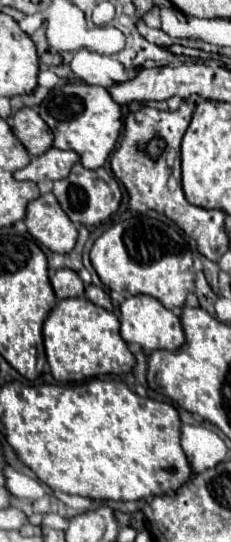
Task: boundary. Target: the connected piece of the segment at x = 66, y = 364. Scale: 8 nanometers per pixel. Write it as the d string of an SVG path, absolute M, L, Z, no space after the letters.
M86 298L60 300L44 322L44 348L58 382L80 382L104 374L126 374L136 366L134 354L120 336L118 318Z

